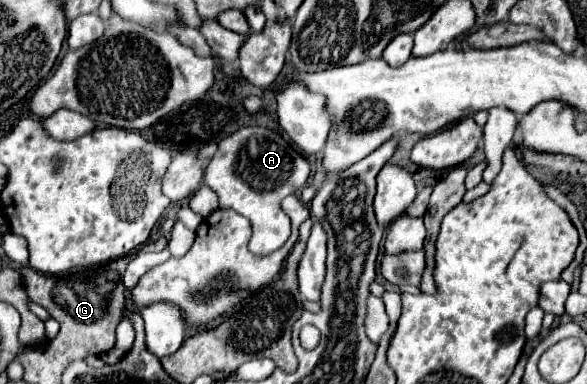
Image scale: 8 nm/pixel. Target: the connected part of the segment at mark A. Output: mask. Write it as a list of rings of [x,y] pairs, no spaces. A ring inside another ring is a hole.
[[[246,126],[246,128],[240,128],[234,134],[226,136],[224,140],[218,142],[218,150],[212,156],[212,160],[208,162],[202,182],[218,194],[220,208],[236,210],[238,214],[246,216],[252,222],[254,234],[252,234],[250,244],[248,244],[250,252],[266,256],[266,254],[278,250],[290,236],[290,218],[280,208],[282,198],[300,190],[306,184],[308,176],[310,176],[310,164],[306,162],[306,158],[302,154],[298,154],[298,150],[290,142],[286,142],[280,134],[276,134],[268,128]]]

